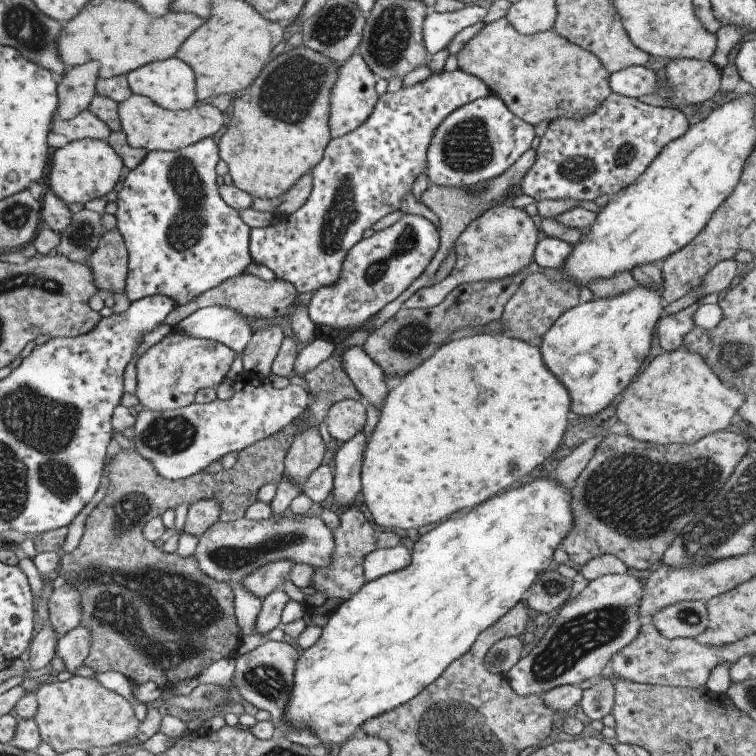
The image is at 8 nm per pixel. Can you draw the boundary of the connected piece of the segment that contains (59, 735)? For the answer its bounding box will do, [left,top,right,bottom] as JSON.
[34,675,139,754]

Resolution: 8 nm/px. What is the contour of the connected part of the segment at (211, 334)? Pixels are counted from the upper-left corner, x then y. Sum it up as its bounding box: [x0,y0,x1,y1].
[168,306,250,380]

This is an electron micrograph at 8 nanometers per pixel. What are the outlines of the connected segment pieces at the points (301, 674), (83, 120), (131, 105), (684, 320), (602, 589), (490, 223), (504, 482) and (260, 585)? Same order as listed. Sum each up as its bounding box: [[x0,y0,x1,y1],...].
[[281,477,572,748],[50,109,111,142],[117,95,225,151],[654,302,697,352],[505,572,643,696],[401,205,537,309],[360,332,571,528],[240,560,294,600]]

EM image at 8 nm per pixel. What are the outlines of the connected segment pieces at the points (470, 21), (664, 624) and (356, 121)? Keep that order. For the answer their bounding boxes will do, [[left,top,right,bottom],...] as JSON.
[[422,4,486,56],[648,601,706,639],[327,51,378,139]]

